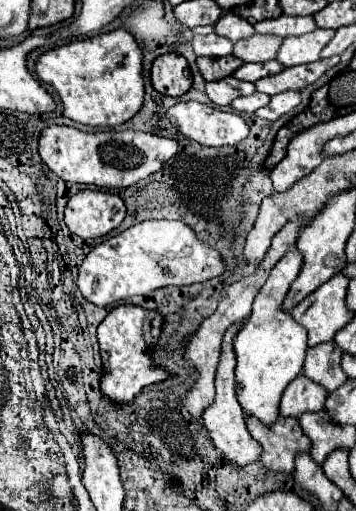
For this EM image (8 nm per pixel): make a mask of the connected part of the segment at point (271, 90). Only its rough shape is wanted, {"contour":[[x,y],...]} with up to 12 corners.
{"contour":[[340,56],[312,64],[290,66],[280,74],[256,82],[258,92],[268,96],[286,90],[304,90]]}

